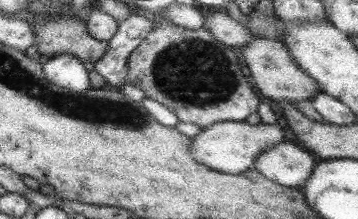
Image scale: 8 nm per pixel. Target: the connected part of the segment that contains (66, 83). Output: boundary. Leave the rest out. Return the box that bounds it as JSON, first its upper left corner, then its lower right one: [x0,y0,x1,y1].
[43,54,90,93]

